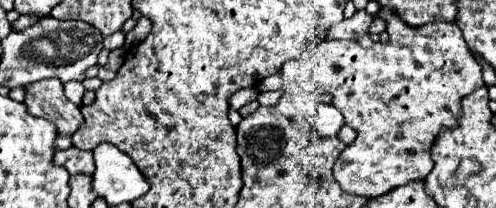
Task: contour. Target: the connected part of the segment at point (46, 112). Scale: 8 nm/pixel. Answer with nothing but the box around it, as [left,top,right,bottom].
[25,79,83,135]

